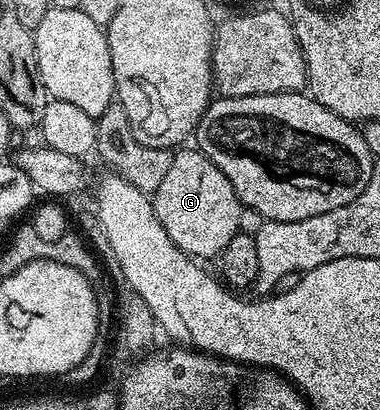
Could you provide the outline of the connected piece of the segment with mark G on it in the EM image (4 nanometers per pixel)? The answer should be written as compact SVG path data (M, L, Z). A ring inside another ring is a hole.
M197 148L181 150L179 149L174 154L172 165L168 167L168 173L160 183L160 188L154 190L152 195L154 211L164 232L168 232L170 239L184 253L195 260L206 260L202 258L210 258L213 254L214 257L221 255L224 244L228 244L228 240L232 240L232 236L239 234L241 226L238 225L242 222L244 207L236 196L232 184L228 184L228 176L224 176L224 172L220 172L220 168L216 168L216 164L212 164L212 160L208 160L206 154Z

